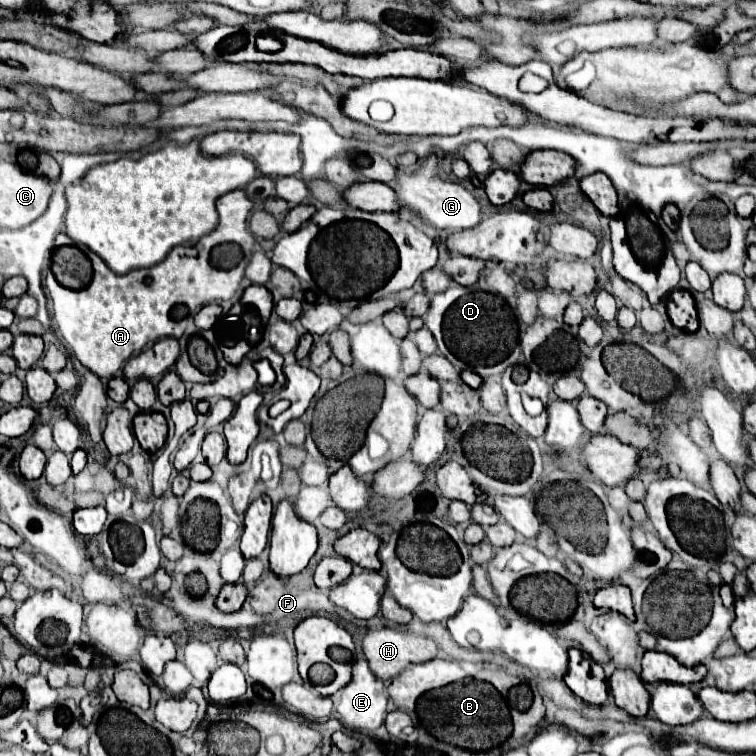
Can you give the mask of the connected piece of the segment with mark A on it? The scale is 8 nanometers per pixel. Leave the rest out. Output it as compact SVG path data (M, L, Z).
M230 191L216 201L216 207L218 207L220 221L218 221L218 227L212 233L204 235L192 247L174 247L164 261L160 261L160 263L156 263L148 269L134 269L126 275L116 275L94 251L84 247L84 253L88 255L93 269L92 281L90 281L88 287L74 291L74 289L60 285L60 283L54 283L54 277L44 279L46 291L52 299L56 333L60 333L60 337L66 341L66 347L70 351L74 351L76 359L86 369L90 369L98 377L106 377L106 379L114 377L122 369L122 365L132 355L140 353L150 341L156 341L156 339L162 339L162 337L176 337L178 339L184 333L184 327L190 321L190 317L194 317L204 305L230 299L236 293L236 289L238 289L238 285L244 277L246 265L240 263L240 265L236 265L228 271L226 269L214 269L210 265L210 251L220 243L236 243L244 251L246 259L252 255L254 237L252 237L252 233L248 231L248 225L246 225L248 215L252 211L252 201L246 197L244 191Z

